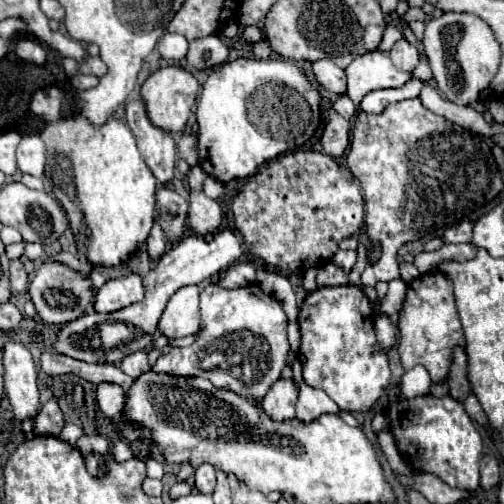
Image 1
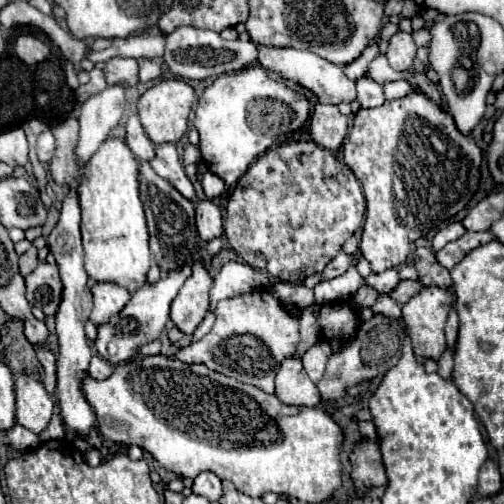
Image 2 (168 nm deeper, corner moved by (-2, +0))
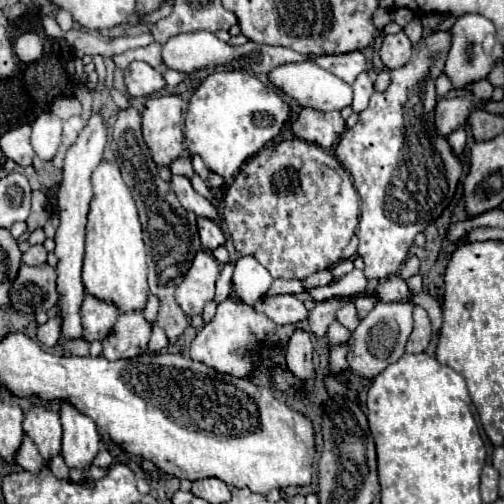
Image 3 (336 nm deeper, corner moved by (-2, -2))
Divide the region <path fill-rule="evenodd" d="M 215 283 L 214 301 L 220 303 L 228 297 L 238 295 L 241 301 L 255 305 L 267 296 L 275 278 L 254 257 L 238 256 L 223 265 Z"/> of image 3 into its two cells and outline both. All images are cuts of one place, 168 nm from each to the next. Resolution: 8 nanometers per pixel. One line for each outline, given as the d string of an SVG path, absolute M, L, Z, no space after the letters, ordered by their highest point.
M238 256L234 262L236 266L232 275L233 295L238 295L241 301L248 305L255 305L260 298L267 296L275 278L254 257Z
M234 260L223 265L220 271L220 275L218 275L217 282L215 283L214 290L214 301L220 303L223 300L226 300L228 297L231 297L234 293L232 290L232 275L235 267Z

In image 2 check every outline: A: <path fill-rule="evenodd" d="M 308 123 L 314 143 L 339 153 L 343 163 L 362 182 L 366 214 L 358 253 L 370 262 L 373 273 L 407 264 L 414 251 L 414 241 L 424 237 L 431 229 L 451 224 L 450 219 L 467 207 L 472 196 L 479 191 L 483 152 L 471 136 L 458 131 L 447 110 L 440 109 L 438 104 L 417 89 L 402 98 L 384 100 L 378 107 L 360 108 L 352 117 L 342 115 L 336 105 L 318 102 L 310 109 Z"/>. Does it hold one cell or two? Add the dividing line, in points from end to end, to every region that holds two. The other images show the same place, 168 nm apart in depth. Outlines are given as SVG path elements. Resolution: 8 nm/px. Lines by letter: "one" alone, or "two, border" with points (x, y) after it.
A: two, border (351, 117), (348, 131), (341, 144), (339, 153)

